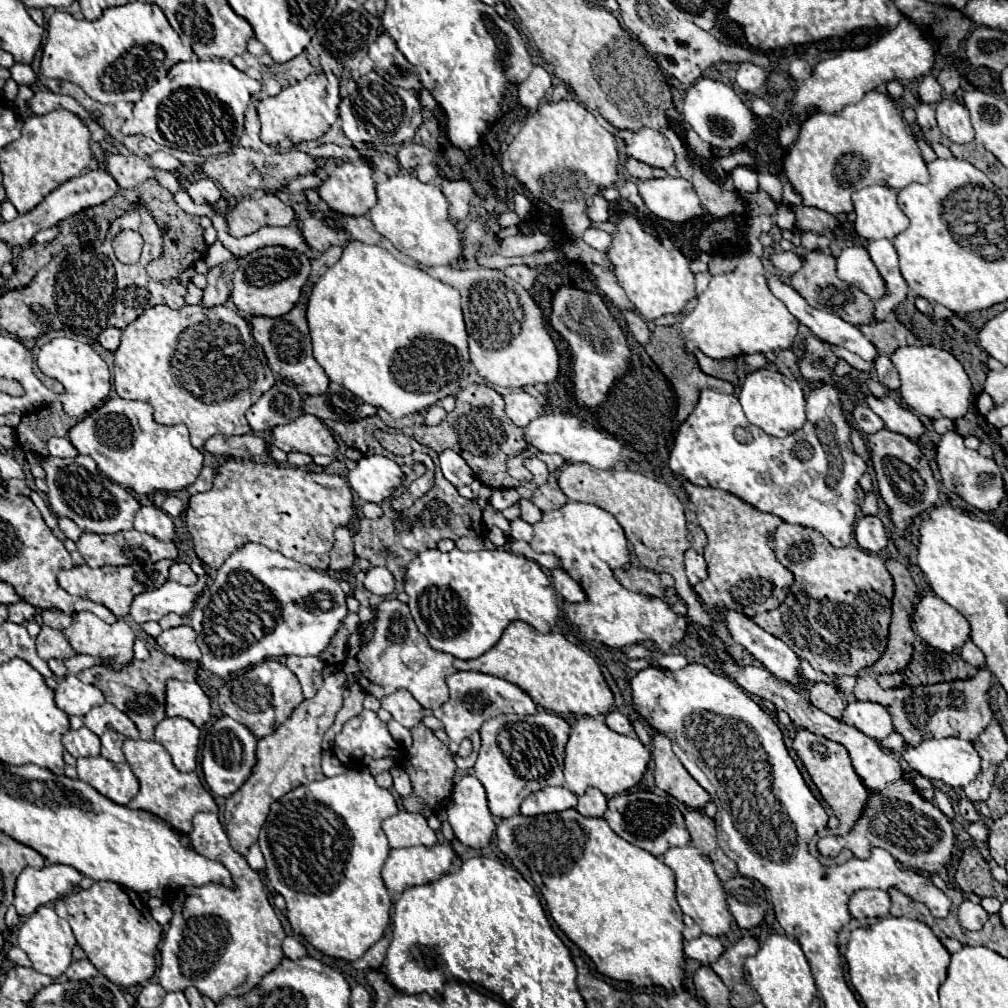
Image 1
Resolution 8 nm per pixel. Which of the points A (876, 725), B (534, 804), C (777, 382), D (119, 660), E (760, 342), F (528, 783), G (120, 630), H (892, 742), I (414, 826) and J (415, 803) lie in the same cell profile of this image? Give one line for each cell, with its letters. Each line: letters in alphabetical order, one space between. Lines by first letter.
A
B
C
D G
E
F
H
I
J

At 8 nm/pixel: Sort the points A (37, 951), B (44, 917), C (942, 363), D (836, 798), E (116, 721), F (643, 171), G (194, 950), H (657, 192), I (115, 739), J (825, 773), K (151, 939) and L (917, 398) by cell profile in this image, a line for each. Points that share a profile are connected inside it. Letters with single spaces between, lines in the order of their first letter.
A B
C L
D J
E
F
G
H
I
K

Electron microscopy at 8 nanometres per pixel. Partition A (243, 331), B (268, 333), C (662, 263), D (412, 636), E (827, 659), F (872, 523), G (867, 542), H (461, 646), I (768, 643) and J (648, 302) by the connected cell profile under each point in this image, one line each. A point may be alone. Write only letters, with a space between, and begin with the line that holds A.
A
B
C J
D
E
F G
H
I

